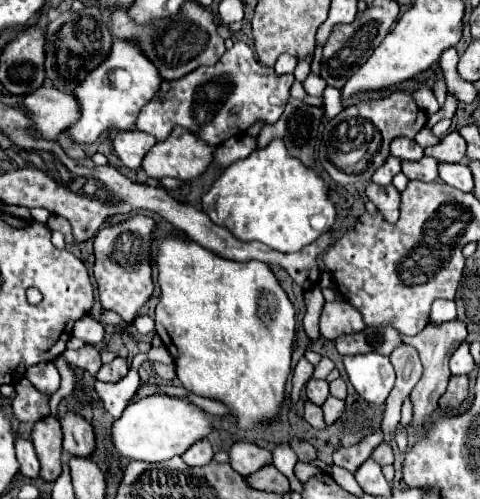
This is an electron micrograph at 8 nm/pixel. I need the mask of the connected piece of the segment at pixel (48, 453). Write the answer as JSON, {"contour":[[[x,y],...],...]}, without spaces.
{"contour":[[[46,417],[40,419],[34,425],[32,431],[32,441],[34,441],[34,449],[38,455],[38,461],[42,465],[40,469],[40,477],[44,481],[56,481],[62,473],[62,429],[56,417]]]}

